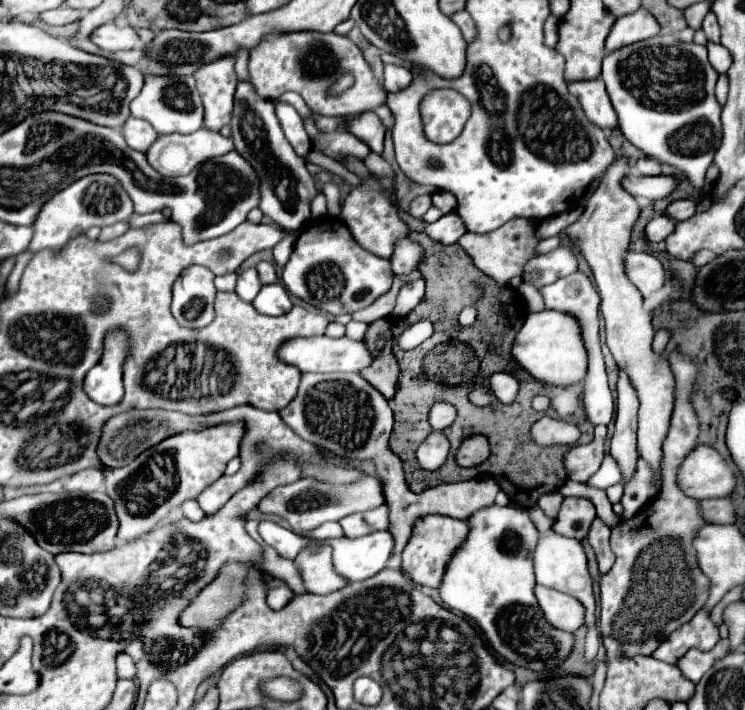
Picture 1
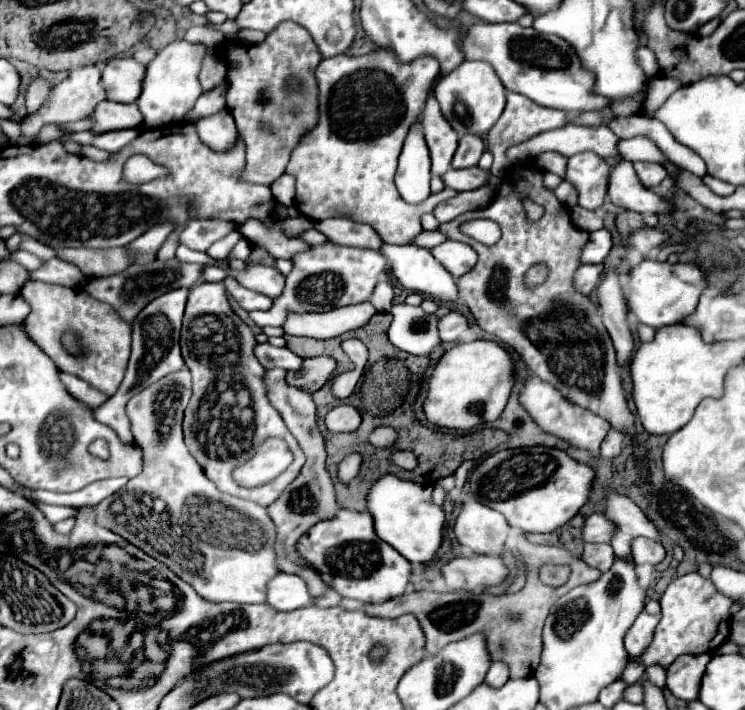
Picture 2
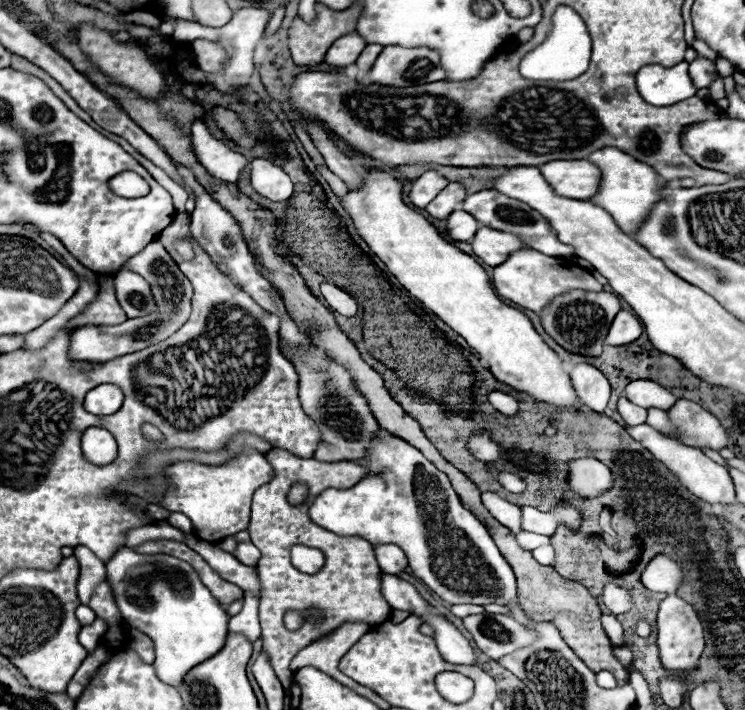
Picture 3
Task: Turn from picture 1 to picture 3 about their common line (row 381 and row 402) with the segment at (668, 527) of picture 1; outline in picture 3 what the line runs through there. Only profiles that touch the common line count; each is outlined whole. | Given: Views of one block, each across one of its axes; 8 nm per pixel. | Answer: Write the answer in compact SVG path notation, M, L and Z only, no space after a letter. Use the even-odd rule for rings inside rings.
M680 398L670 410L670 420L678 428L680 438L684 444L696 446L696 448L710 448L720 450L726 448L728 436L722 424L716 416L712 416L708 410L698 406L692 400Z

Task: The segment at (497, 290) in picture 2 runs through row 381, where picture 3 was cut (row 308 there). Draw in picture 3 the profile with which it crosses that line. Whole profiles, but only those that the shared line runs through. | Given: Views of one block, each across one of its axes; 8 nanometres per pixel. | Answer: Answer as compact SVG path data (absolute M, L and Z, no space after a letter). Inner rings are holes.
M570 290L556 296L542 312L540 320L544 330L568 352L580 356L600 356L614 316L620 312L620 298L612 292L586 292Z

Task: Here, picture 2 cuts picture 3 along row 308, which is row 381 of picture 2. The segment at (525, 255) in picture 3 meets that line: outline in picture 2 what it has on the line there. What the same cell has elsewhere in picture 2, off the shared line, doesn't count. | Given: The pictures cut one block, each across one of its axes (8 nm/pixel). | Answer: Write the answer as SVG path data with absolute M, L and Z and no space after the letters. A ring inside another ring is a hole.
M532 376L526 382L526 386L520 390L520 402L530 412L530 416L538 422L538 426L542 426L548 434L554 434L562 440L568 440L570 444L574 444L578 448L590 450L592 454L600 456L600 442L604 440L606 432L610 430L610 424L604 418L596 416L594 412L590 412L586 408L572 404L568 398L558 394L558 390L554 390L554 386L542 382L536 376Z

